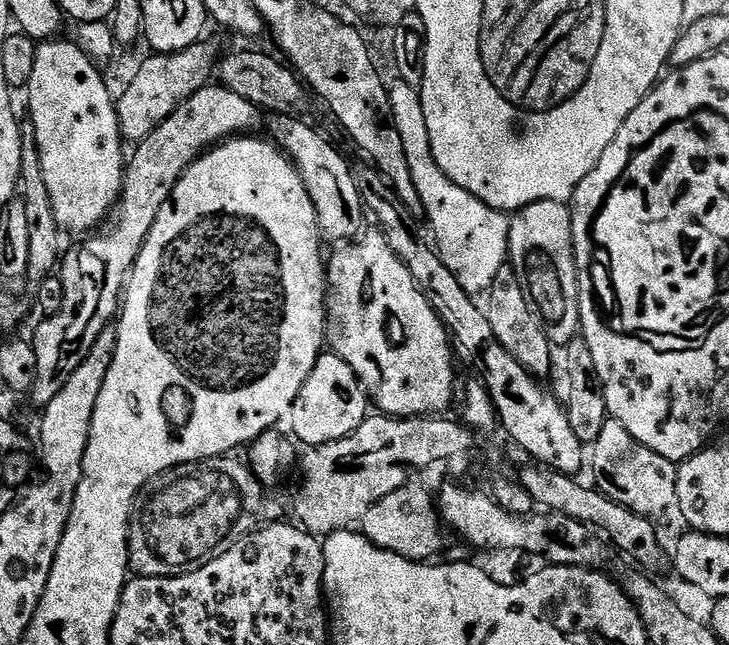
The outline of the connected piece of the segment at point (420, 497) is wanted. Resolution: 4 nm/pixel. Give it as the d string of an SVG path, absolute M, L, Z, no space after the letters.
M407 484L380 499L366 512L360 523L361 531L372 544L408 560L420 563L433 559L444 544L443 523L434 498L422 488Z

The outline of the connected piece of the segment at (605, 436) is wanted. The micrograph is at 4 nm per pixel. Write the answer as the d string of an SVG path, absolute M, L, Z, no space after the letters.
M606 420L602 432L591 445L590 468L591 464L592 476L596 479L594 484L600 493L614 503L626 506L626 510L634 510L634 514L657 518L675 505L677 465L639 444L622 422Z

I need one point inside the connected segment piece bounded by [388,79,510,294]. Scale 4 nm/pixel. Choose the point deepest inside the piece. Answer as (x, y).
(472, 239)

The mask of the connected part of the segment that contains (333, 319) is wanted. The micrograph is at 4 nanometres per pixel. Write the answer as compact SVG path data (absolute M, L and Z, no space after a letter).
M365 231L355 242L347 246L340 246L336 253L333 254L332 260L326 264L326 340L330 345L331 351L344 359L354 370L356 377L360 379L360 384L371 403L376 404L381 413L390 417L431 417L433 414L443 413L443 408L448 408L452 404L452 391L456 388L456 368L452 365L452 352L454 356L454 344L450 339L450 333L440 320L439 314L430 306L430 302L420 292L420 287L410 278L410 270L390 250L386 238L381 236L379 231Z

